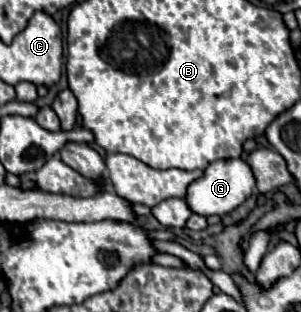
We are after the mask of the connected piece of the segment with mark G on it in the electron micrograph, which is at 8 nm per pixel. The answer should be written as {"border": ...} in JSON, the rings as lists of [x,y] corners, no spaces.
{"border":[[[230,159],[230,161],[214,161],[204,169],[204,175],[190,183],[186,191],[186,203],[192,213],[198,213],[202,217],[210,215],[226,215],[232,209],[236,209],[240,203],[244,203],[254,193],[254,175],[250,173],[250,167],[242,159]]]}

